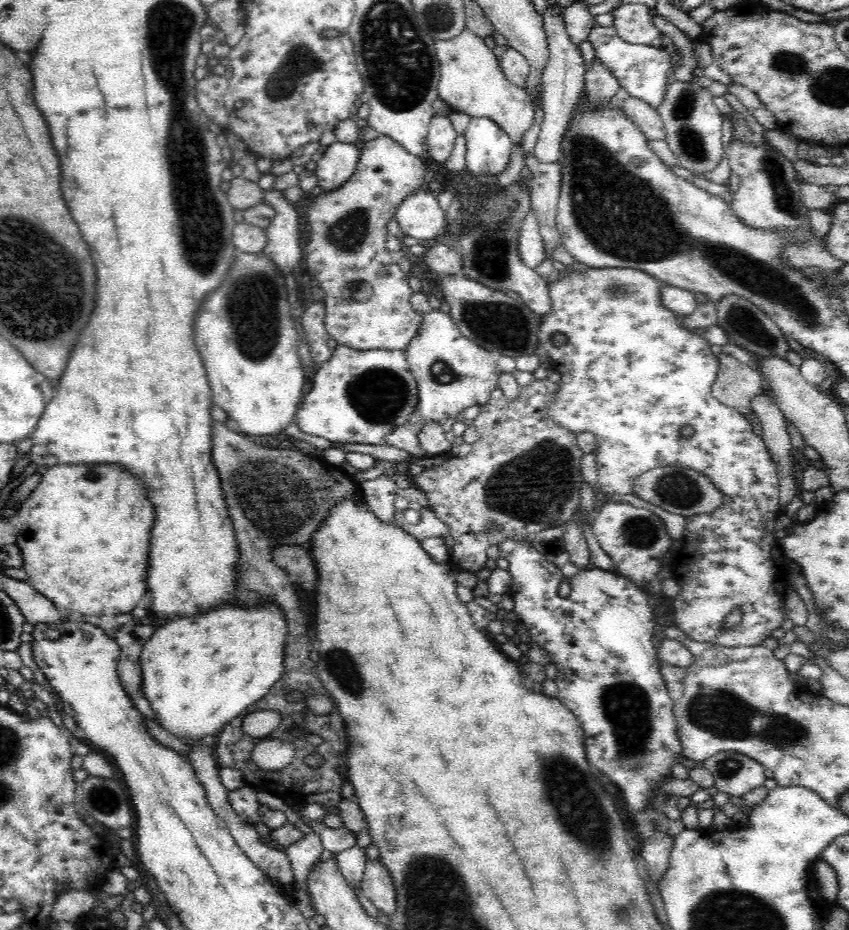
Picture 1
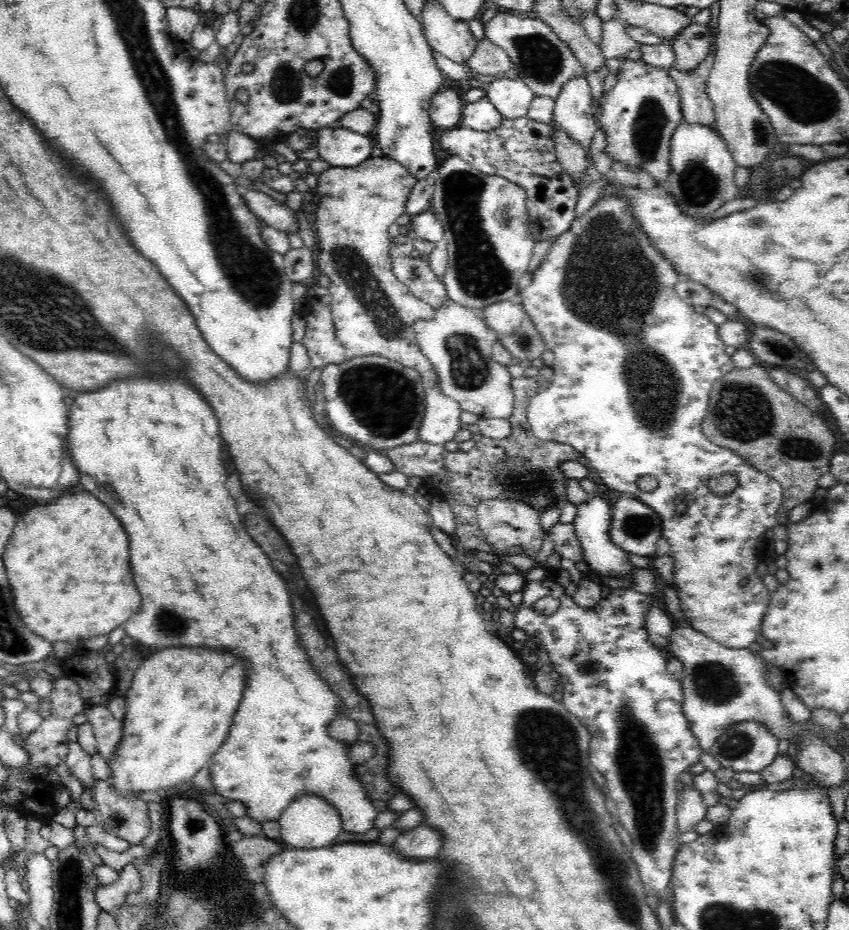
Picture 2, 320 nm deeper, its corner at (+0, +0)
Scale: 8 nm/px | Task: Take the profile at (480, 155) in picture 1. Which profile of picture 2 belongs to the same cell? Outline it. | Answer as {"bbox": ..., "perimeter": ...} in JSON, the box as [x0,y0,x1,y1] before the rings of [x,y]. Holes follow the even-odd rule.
{"bbox":[460,96,503,131],"perimeter":[[[484,96],[478,102],[464,103],[460,126],[489,131],[500,126],[503,120],[501,112]]]}

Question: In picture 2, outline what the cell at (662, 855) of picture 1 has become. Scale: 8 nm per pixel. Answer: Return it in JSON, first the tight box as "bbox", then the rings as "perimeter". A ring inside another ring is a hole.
{"bbox":[676,785,709,836],"perimeter":[[[685,785],[681,791],[678,791],[678,796],[676,824],[678,834],[681,836],[696,829],[696,826],[705,819],[709,807],[704,804],[704,798],[700,791],[692,785]]]}

